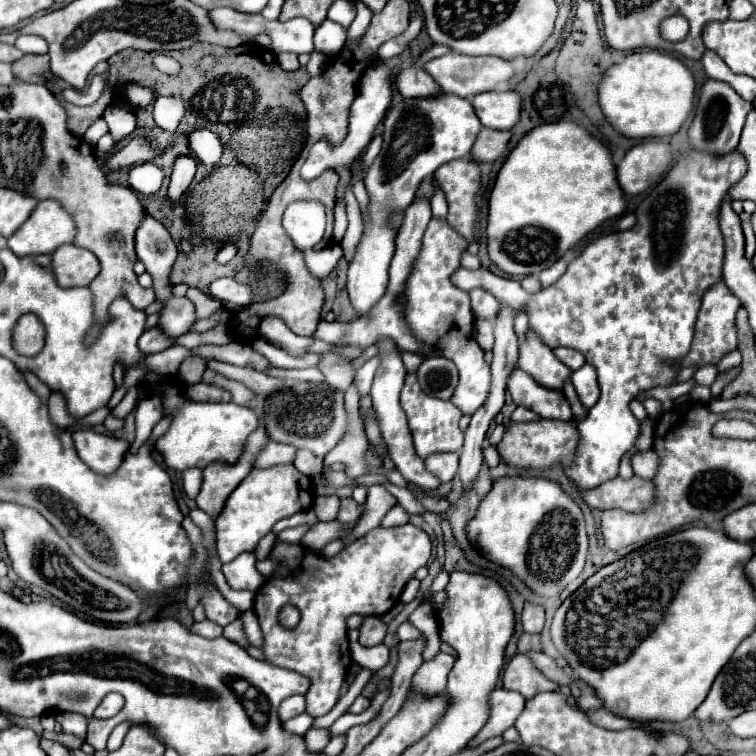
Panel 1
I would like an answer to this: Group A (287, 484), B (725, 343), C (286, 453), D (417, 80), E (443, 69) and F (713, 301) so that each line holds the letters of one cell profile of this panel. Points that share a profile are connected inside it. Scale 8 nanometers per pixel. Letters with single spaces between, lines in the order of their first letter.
A
B F
C
D
E

